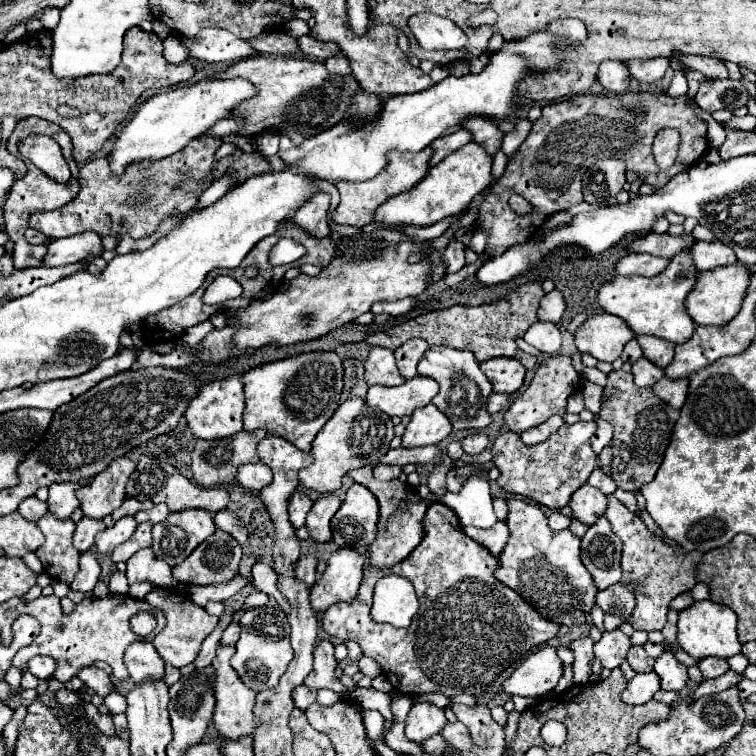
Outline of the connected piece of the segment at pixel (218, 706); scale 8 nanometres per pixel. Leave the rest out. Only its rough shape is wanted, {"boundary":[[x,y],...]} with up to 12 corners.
{"boundary":[[217,646],[213,726],[225,738],[251,736],[255,694]]}

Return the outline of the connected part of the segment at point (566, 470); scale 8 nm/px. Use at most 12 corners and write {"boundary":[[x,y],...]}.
{"boundary":[[595,420],[491,446],[501,490],[551,510],[597,468]]}

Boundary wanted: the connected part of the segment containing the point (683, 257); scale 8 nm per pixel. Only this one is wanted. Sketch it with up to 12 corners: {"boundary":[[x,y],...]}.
{"boundary":[[689,250],[653,278],[613,276],[597,302],[635,336],[683,344]]}

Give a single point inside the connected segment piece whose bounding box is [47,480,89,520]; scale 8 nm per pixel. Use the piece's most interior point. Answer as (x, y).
(62, 501)

